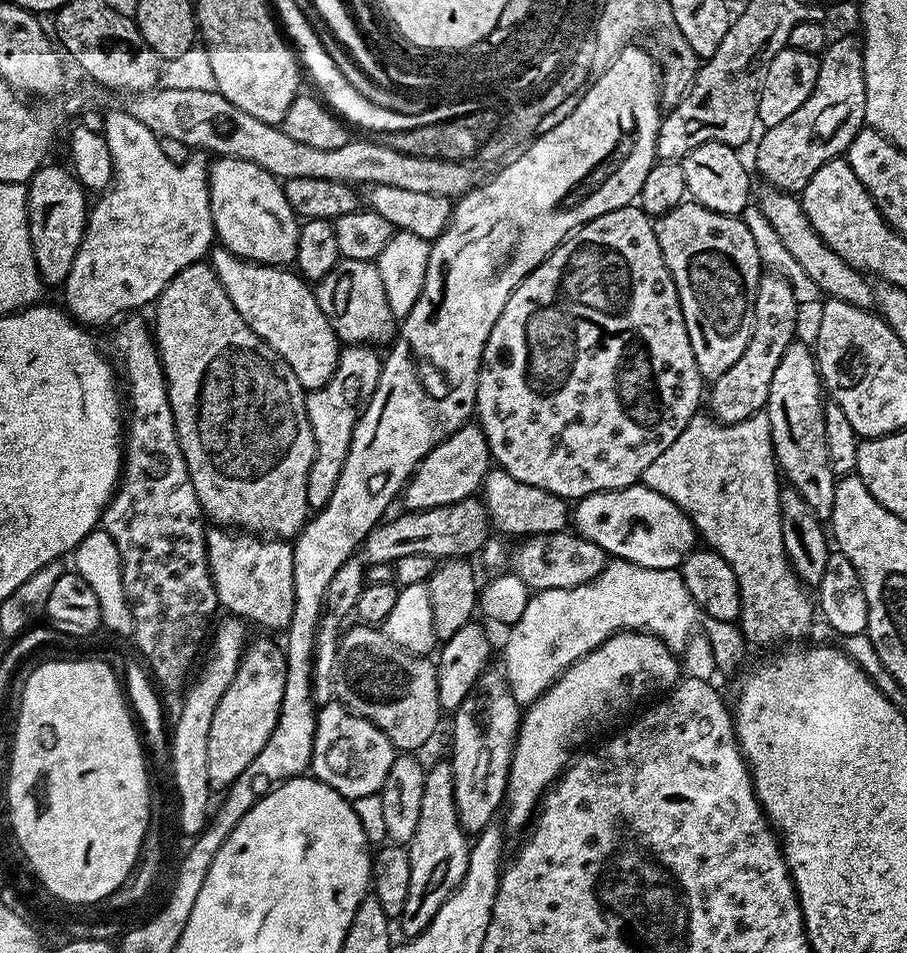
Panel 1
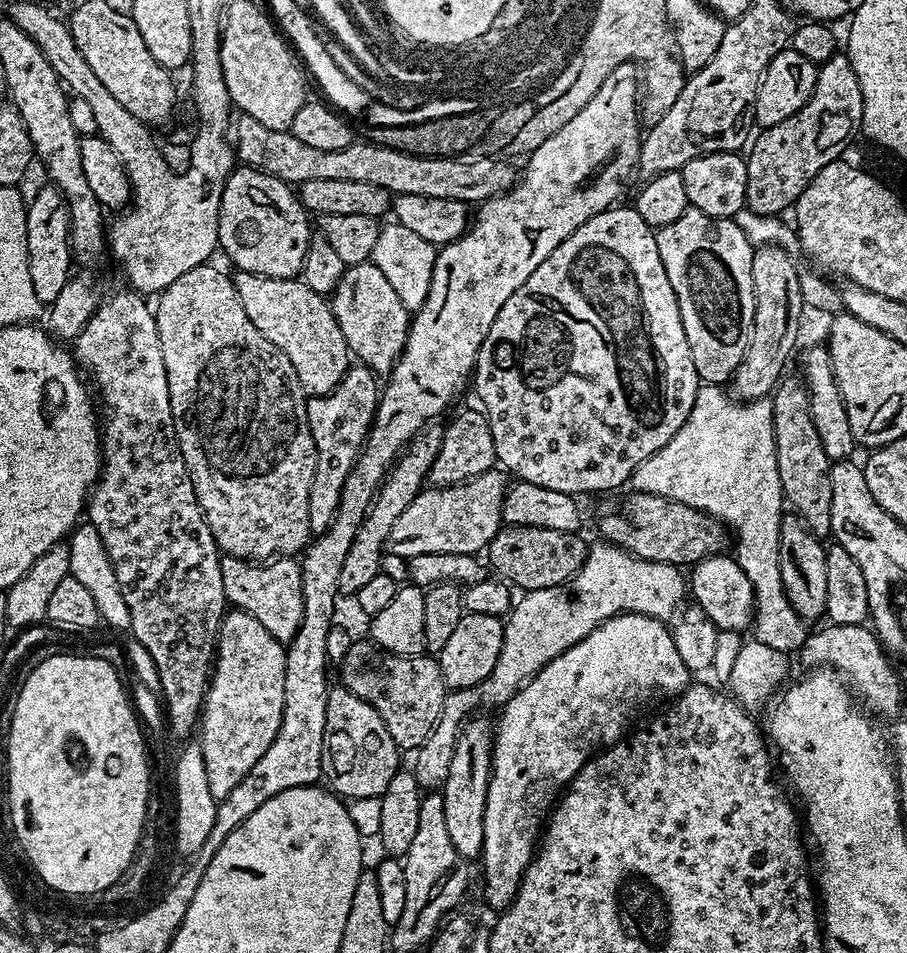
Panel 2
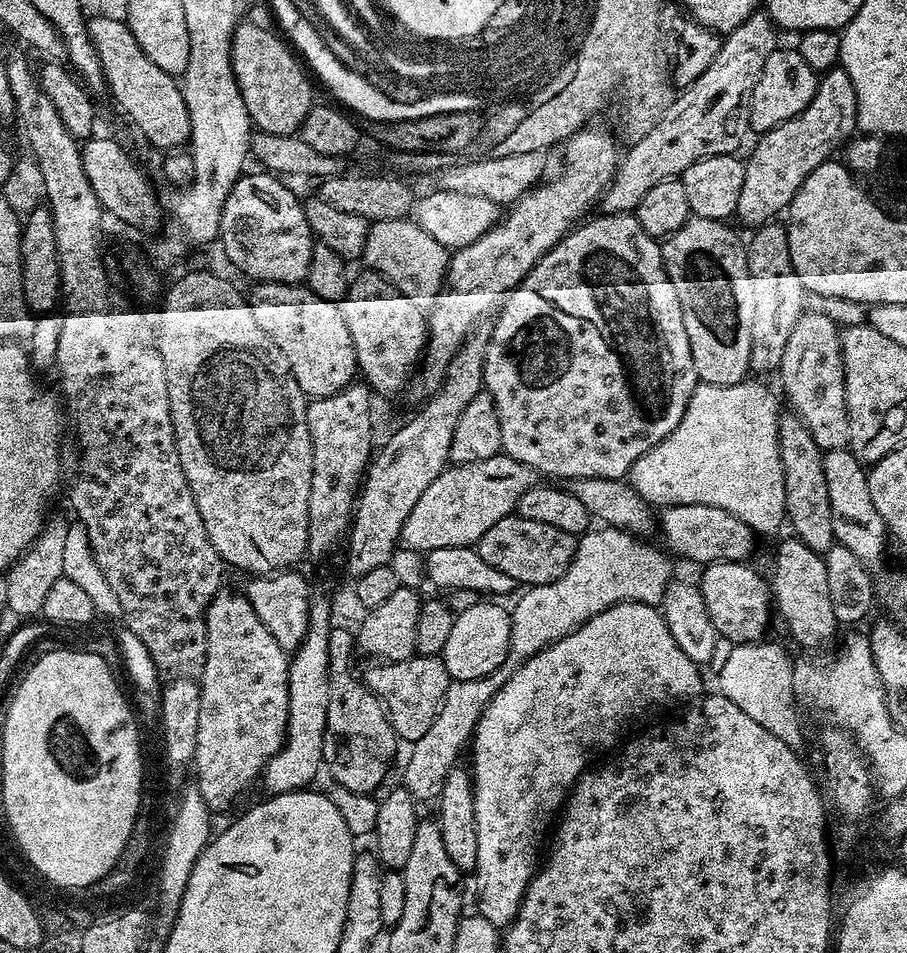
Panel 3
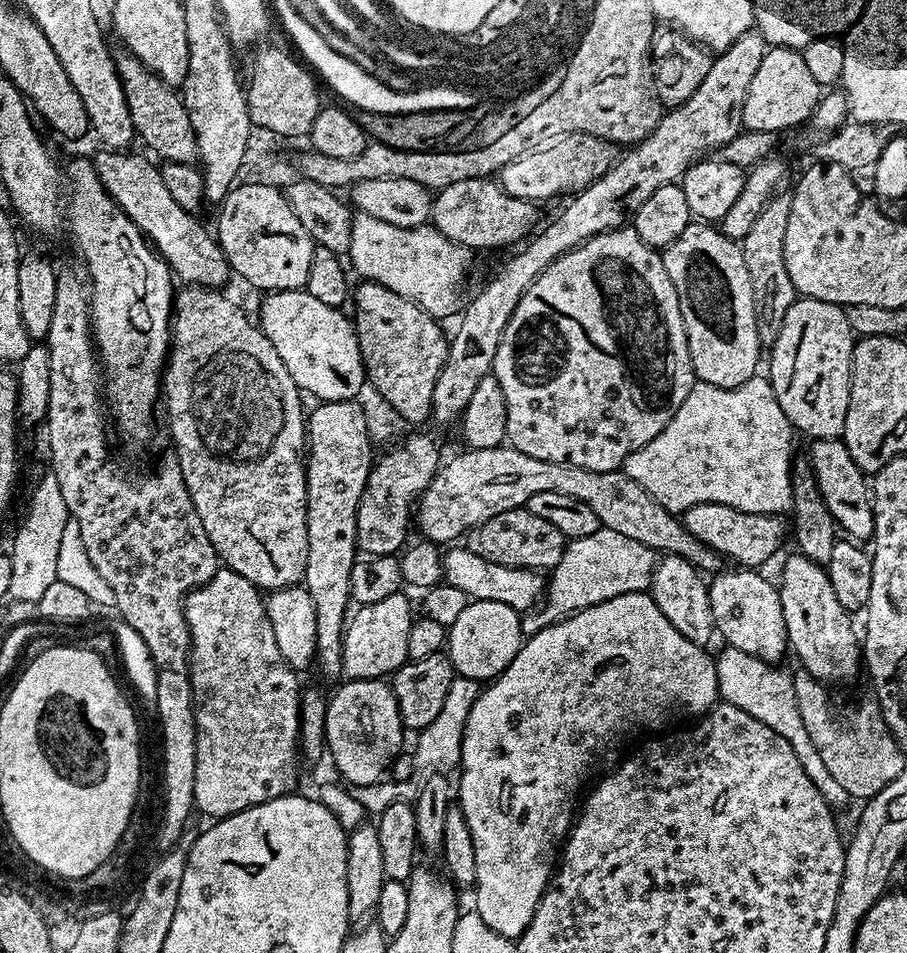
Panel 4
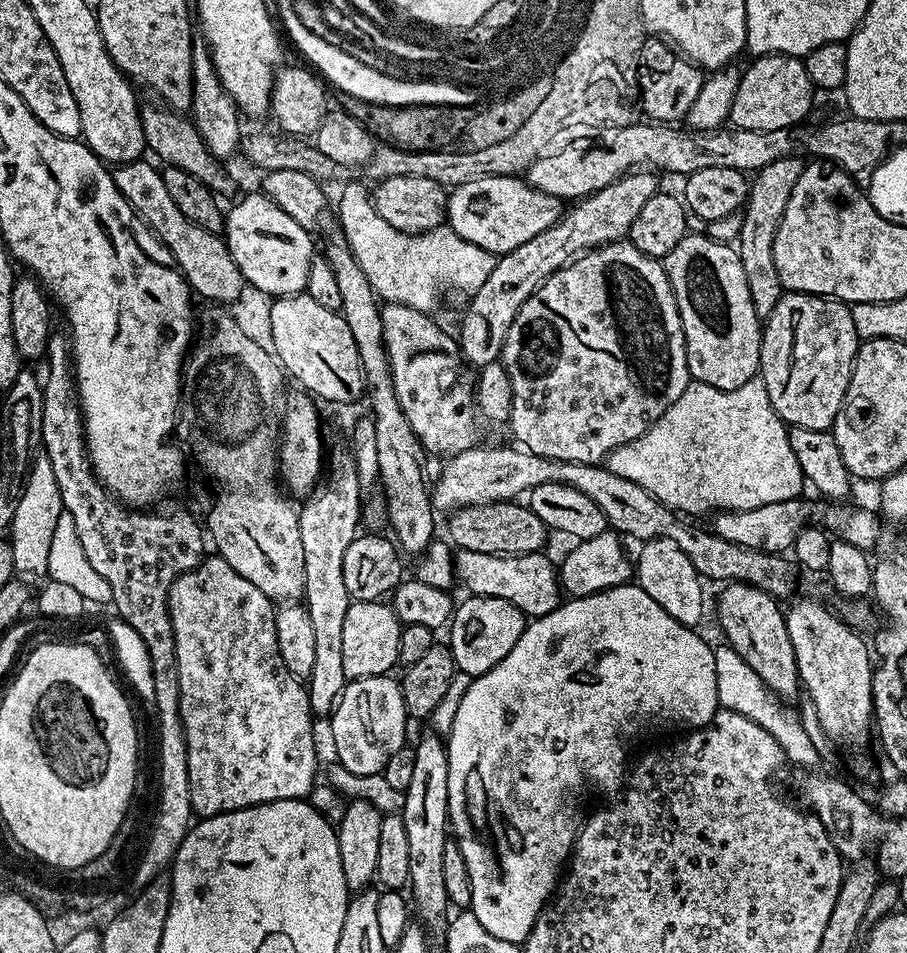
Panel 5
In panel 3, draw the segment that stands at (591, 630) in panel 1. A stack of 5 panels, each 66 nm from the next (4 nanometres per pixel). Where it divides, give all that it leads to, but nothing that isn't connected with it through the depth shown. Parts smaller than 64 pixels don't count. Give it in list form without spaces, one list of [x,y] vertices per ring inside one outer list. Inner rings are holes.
[[[596,526],[583,533],[577,539],[576,553],[562,578],[554,582],[545,584],[533,584],[520,596],[520,601],[516,605],[511,605],[510,611],[512,621],[510,622],[510,646],[508,647],[508,659],[498,670],[494,670],[488,676],[482,678],[470,678],[469,680],[452,680],[446,690],[446,698],[438,710],[438,718],[430,725],[430,730],[422,734],[411,745],[412,757],[408,760],[408,765],[404,768],[404,780],[402,787],[412,795],[418,802],[424,800],[435,801],[442,794],[442,786],[446,782],[446,774],[457,767],[460,751],[469,747],[472,733],[476,730],[476,723],[486,710],[490,698],[502,690],[505,682],[512,677],[517,667],[529,660],[534,654],[538,654],[548,644],[553,644],[561,640],[566,634],[570,634],[578,626],[582,626],[590,618],[602,614],[607,608],[612,608],[616,604],[650,604],[659,605],[666,590],[674,580],[672,575],[673,561],[667,551],[655,548],[652,544],[643,544],[643,539],[637,538],[631,532],[623,532],[621,528],[610,528],[607,526]]]

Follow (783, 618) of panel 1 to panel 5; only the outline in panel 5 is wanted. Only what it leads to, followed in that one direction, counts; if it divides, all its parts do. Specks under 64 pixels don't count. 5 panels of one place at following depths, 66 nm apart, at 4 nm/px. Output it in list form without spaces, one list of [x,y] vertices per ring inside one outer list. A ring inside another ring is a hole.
[[[753,378],[738,386],[738,390],[718,390],[692,380],[686,390],[678,394],[678,402],[674,402],[674,406],[670,406],[662,418],[655,420],[646,434],[634,438],[634,442],[626,442],[626,446],[618,446],[608,455],[606,467],[618,474],[618,478],[638,482],[642,490],[658,498],[658,502],[673,512],[689,517],[699,512],[741,512],[758,506],[770,506],[770,502],[795,500],[803,493],[800,491],[806,488],[804,471],[800,469],[798,458],[794,458],[794,450],[790,450],[788,429],[789,425],[774,410],[763,380]]]

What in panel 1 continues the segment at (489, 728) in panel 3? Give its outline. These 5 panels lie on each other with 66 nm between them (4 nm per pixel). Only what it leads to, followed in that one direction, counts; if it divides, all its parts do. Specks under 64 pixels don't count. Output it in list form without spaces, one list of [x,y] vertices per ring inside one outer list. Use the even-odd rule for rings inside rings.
[[[639,630],[617,632],[606,643],[598,645],[592,652],[587,652],[586,655],[574,661],[532,704],[523,709],[520,717],[520,731],[516,734],[516,749],[512,752],[512,768],[508,772],[506,812],[508,808],[509,826],[520,828],[533,819],[541,803],[542,794],[547,793],[548,789],[560,779],[564,769],[572,763],[578,750],[585,747],[583,744],[587,742],[588,736],[602,731],[603,728],[611,729],[613,727],[611,724],[619,716],[626,715],[643,696],[648,696],[651,692],[663,693],[681,679],[681,676],[682,664],[677,653],[671,652],[651,632]]]

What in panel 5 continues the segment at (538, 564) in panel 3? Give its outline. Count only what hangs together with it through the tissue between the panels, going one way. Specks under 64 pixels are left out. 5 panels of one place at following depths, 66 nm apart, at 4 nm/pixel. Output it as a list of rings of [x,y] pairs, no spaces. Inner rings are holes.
[[[497,500],[491,504],[475,504],[458,508],[447,517],[447,539],[459,550],[474,550],[478,554],[495,556],[521,556],[539,552],[545,546],[550,530],[524,502]]]

